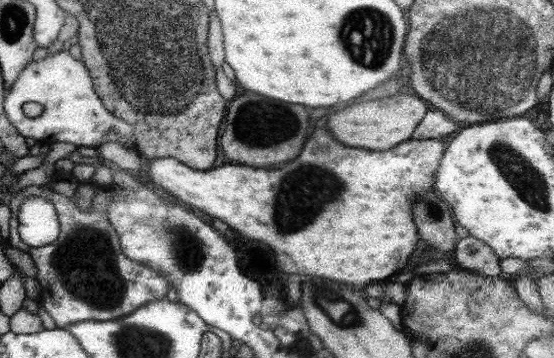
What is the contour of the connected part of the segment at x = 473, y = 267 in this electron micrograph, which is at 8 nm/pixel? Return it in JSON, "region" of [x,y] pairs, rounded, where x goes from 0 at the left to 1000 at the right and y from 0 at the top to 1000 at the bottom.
{"region":[[[841,659],[827,668],[818,707],[818,732],[839,757],[879,774],[901,768],[903,723],[894,715],[879,682],[856,662]]]}

